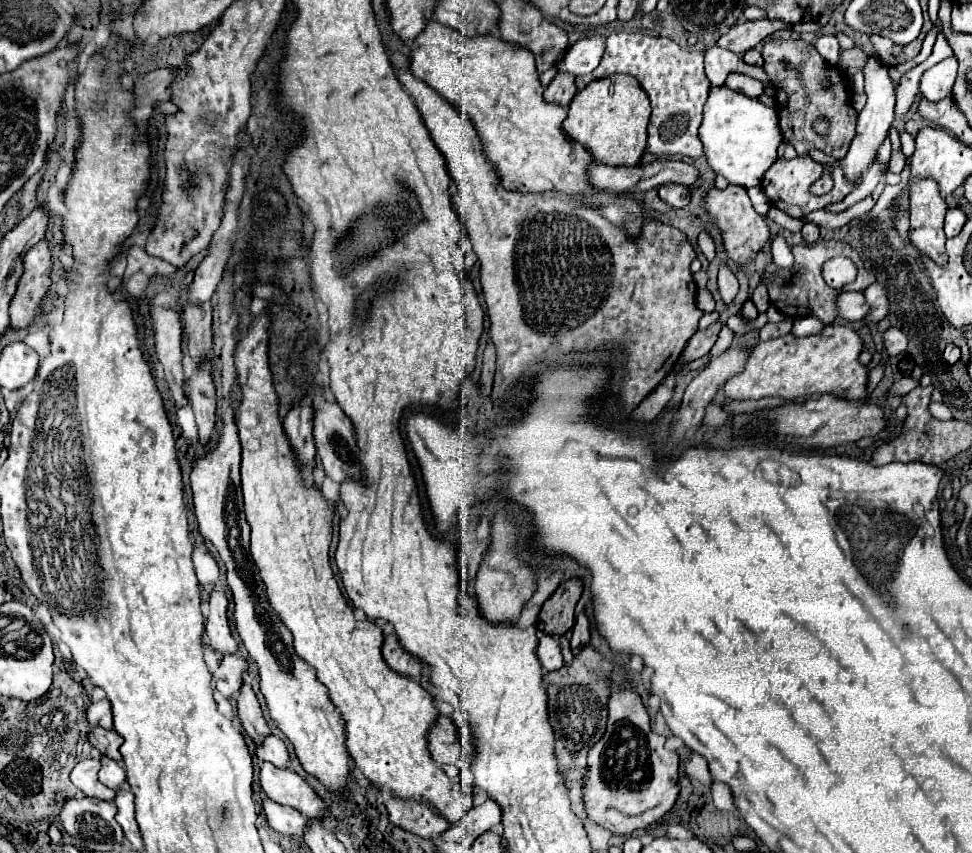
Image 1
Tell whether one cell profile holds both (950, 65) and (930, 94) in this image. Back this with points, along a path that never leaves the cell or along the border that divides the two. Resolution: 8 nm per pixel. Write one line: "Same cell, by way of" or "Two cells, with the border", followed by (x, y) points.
Same cell, by way of (935, 80)

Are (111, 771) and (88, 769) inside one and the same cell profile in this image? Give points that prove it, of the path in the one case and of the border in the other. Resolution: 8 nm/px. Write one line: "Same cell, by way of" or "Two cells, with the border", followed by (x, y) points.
Two cells, with the border (100, 760), (101, 769), (98, 773), (99, 780), (106, 787), (115, 790)

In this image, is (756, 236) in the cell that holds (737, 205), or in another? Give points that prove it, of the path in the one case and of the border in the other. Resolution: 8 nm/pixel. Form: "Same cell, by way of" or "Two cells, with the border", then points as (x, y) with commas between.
Same cell, by way of (739, 225), (756, 234)

